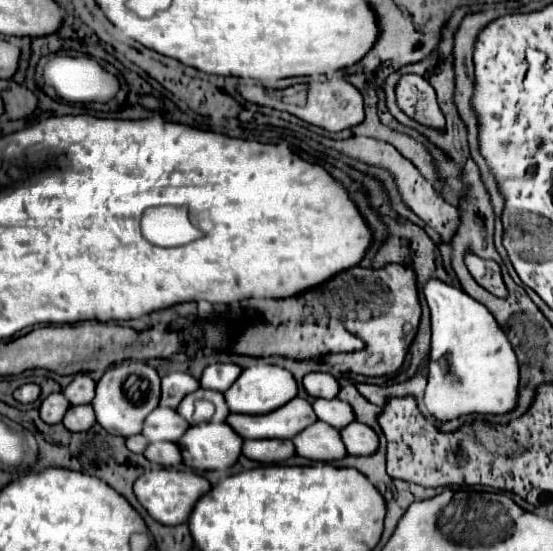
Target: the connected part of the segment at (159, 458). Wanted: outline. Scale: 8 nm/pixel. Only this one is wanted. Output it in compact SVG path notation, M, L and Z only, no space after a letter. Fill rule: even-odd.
M152 443L146 447L144 455L146 455L146 459L150 459L152 463L162 465L162 467L168 467L168 465L178 467L182 463L178 443Z

